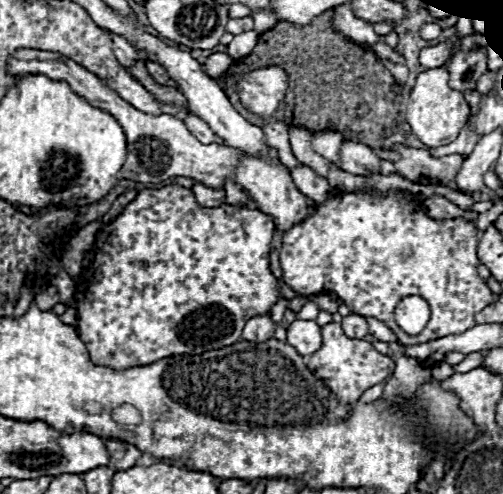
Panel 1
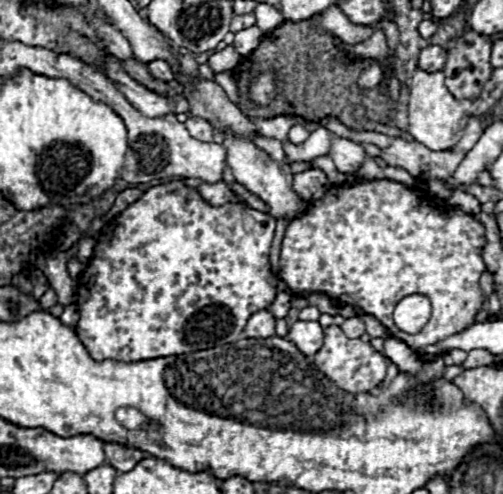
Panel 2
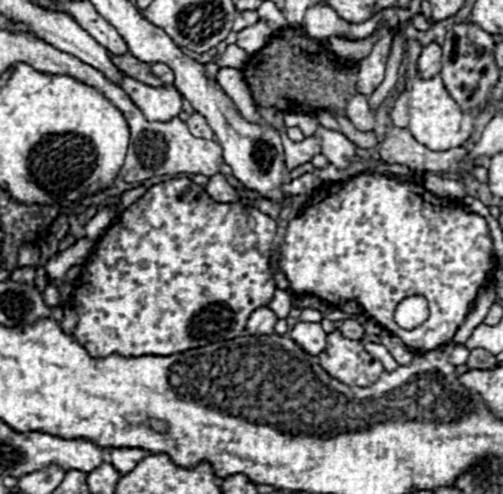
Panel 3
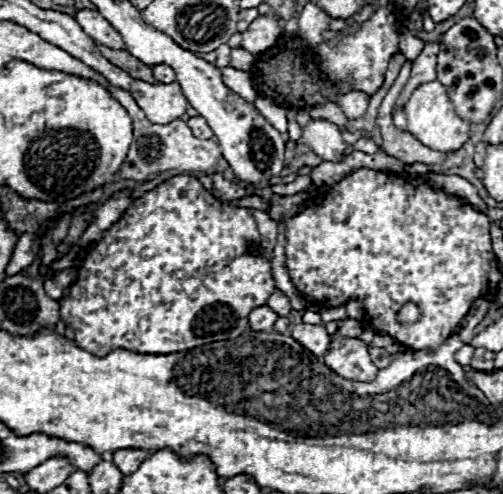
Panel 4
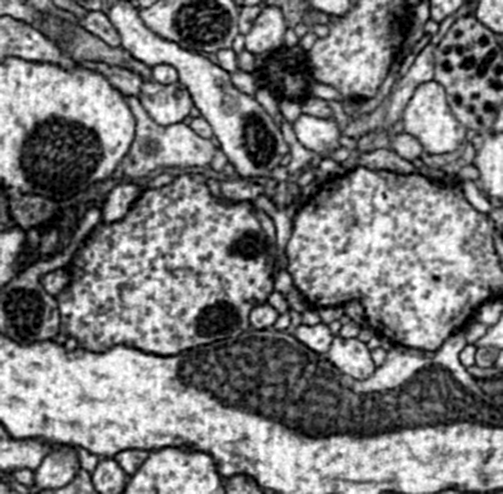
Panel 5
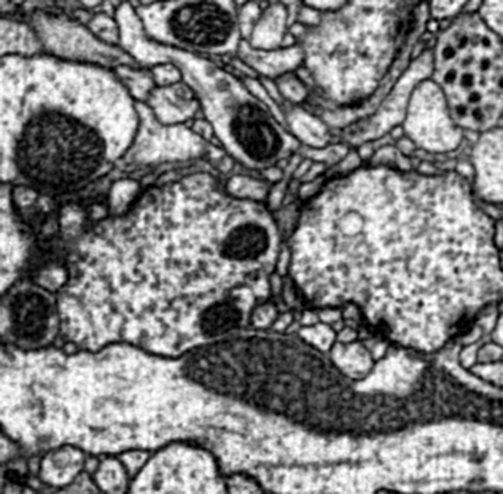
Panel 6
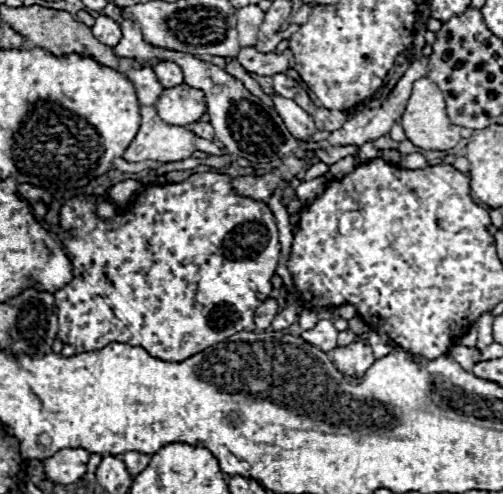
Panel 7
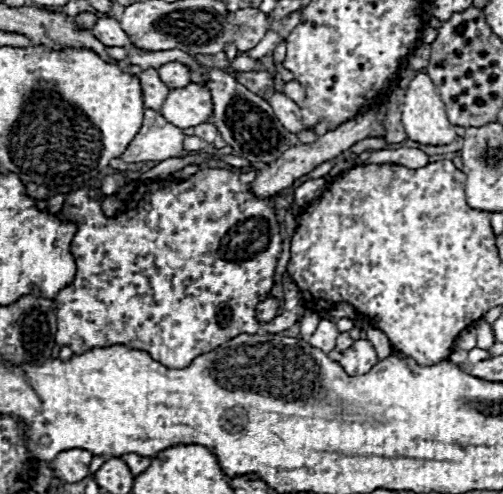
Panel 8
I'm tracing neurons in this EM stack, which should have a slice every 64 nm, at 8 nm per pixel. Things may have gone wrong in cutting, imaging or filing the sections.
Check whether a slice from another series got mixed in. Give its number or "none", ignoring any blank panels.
none

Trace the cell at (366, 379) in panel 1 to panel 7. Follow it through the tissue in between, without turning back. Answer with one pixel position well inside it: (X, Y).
(354, 360)

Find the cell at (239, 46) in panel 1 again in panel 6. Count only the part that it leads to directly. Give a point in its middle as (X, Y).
(272, 28)

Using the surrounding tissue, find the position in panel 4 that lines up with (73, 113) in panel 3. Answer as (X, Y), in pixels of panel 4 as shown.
(73, 113)

